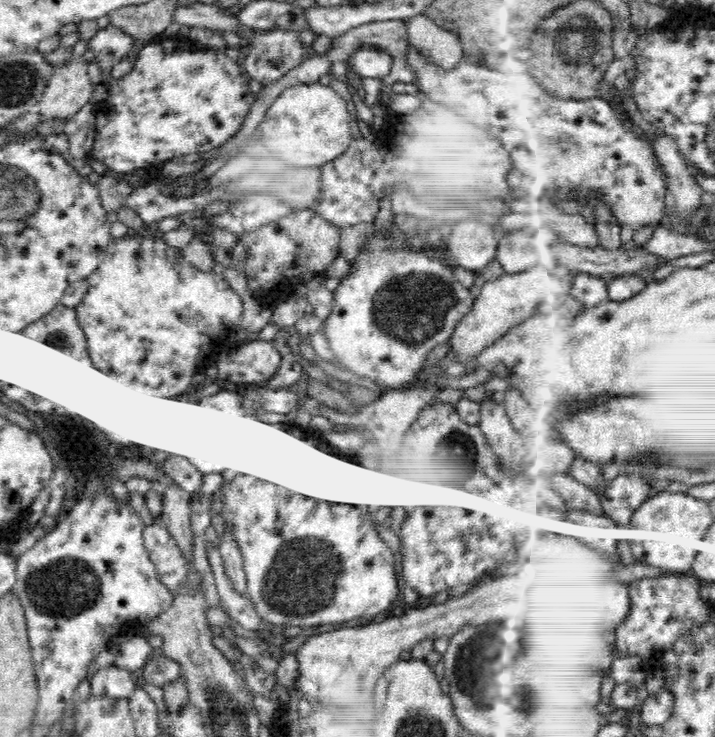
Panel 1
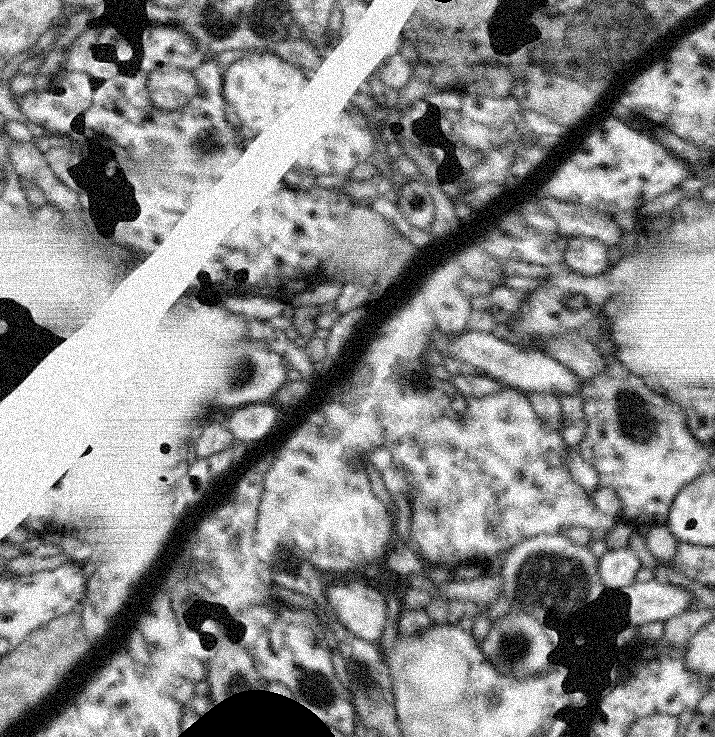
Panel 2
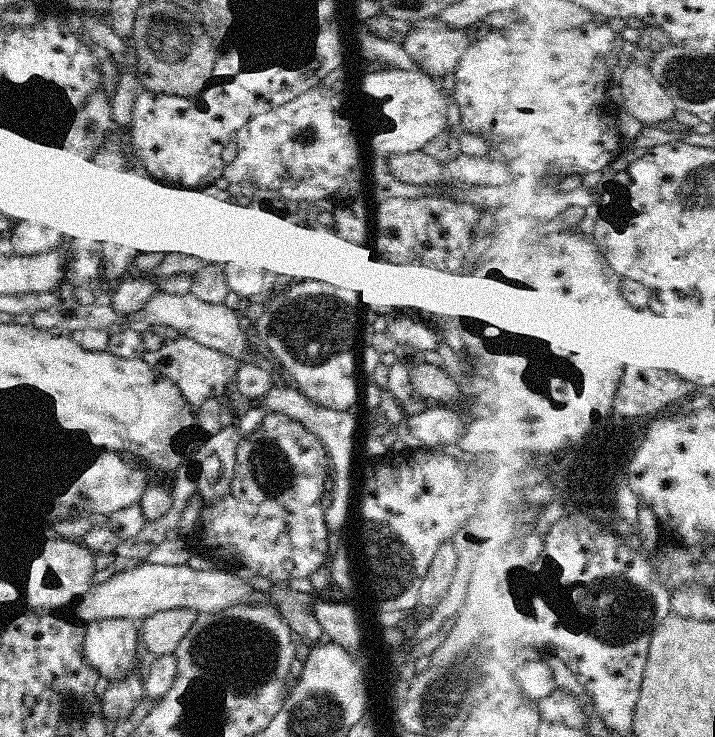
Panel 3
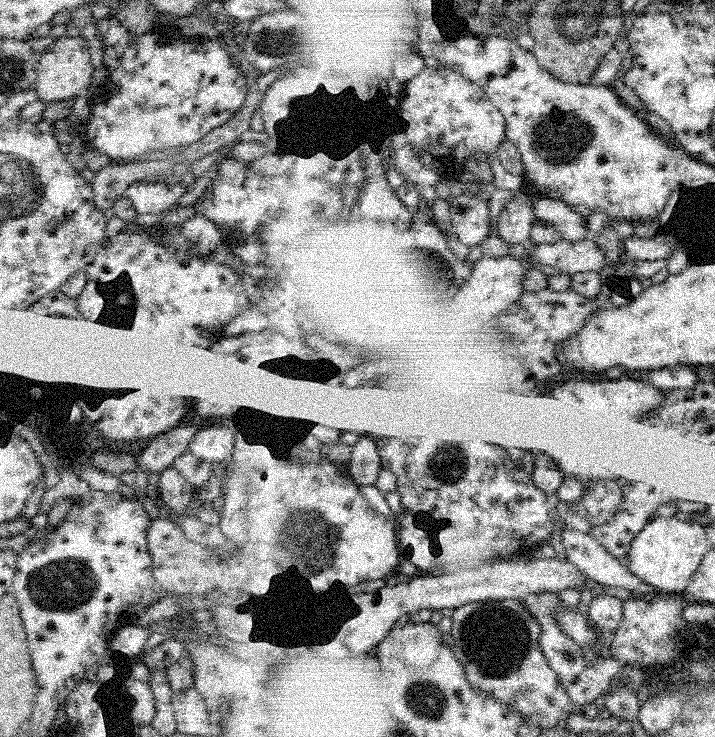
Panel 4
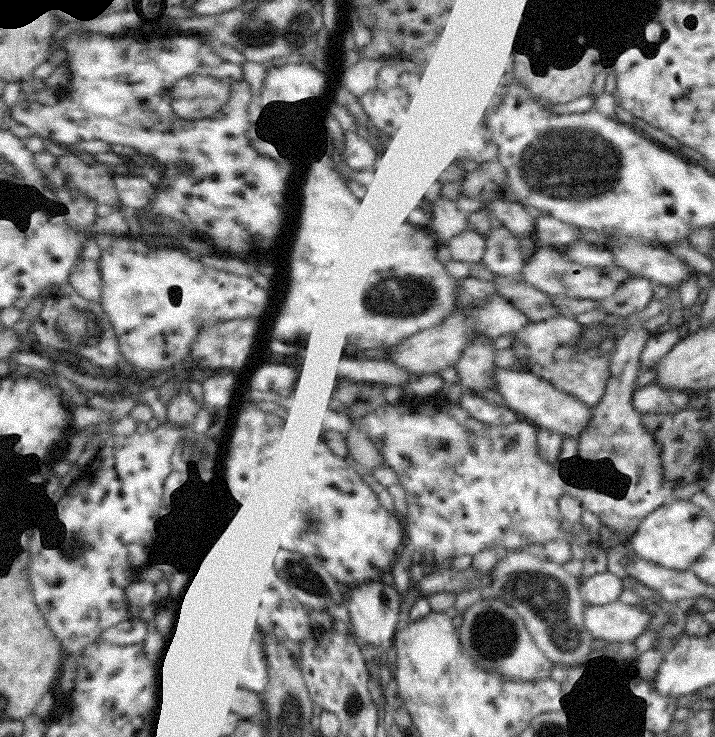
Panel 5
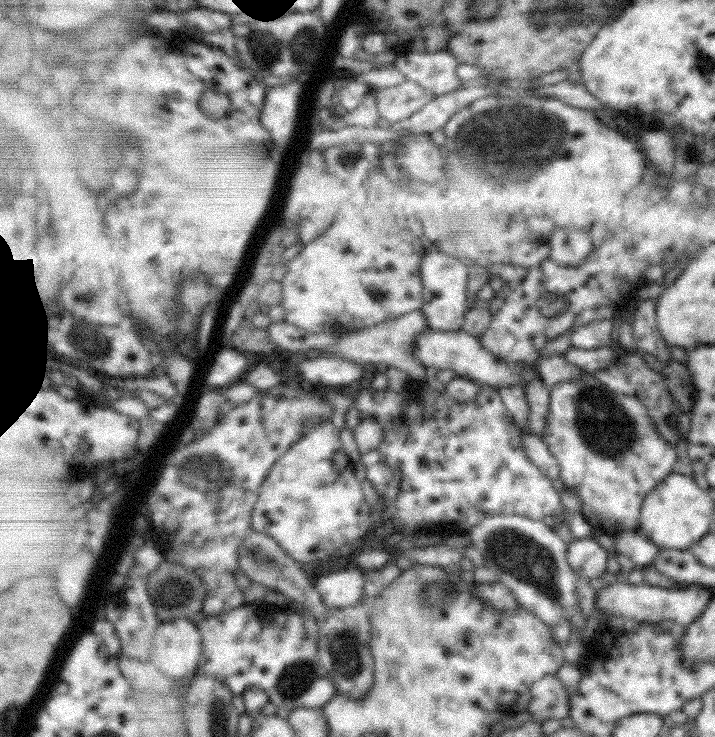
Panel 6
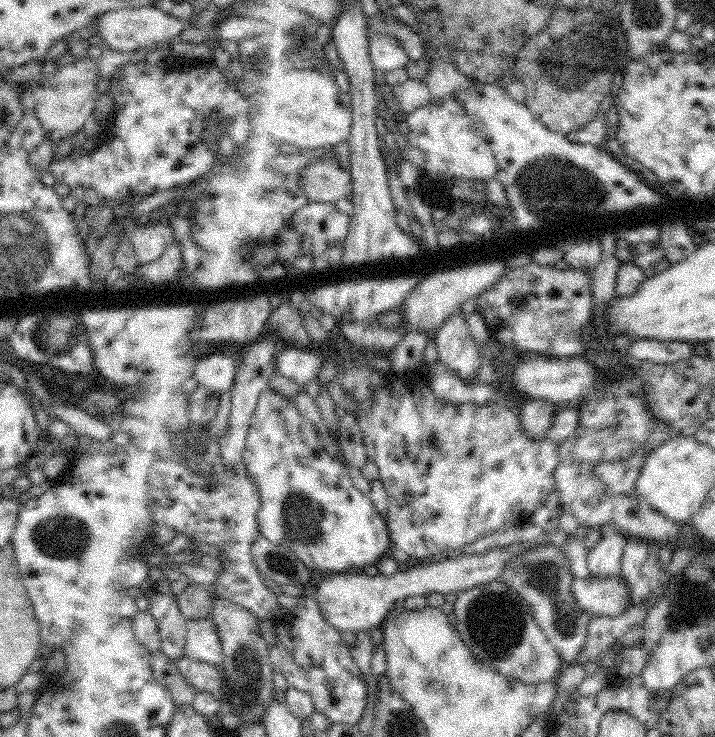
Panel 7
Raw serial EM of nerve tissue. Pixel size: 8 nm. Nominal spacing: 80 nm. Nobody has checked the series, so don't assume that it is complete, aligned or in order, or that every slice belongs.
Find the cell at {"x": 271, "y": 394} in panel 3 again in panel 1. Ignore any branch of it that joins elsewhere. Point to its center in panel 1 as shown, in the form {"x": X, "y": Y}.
{"x": 388, "y": 420}

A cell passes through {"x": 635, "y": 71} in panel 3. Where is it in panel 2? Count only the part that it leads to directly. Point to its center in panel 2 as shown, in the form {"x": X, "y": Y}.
{"x": 15, "y": 23}

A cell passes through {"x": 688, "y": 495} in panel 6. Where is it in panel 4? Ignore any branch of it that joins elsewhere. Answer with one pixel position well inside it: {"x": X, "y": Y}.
{"x": 666, "y": 554}

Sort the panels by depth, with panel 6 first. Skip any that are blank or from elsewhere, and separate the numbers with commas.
6, 2, 5, 7, 4, 1, 3

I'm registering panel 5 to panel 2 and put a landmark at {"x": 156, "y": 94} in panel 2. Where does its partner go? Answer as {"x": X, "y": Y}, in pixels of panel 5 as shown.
{"x": 177, "y": 97}

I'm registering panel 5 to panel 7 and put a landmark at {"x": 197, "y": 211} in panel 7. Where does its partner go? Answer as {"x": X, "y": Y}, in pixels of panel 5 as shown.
{"x": 192, "y": 182}

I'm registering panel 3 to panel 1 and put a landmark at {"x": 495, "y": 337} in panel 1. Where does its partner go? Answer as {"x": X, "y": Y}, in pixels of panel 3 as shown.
{"x": 228, "y": 355}

